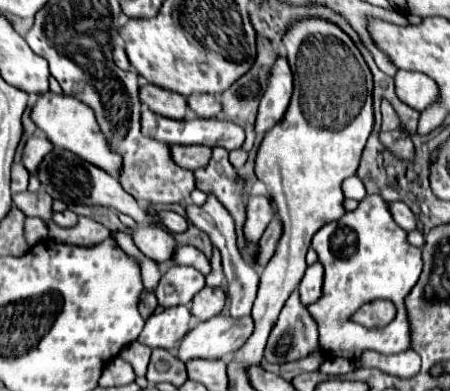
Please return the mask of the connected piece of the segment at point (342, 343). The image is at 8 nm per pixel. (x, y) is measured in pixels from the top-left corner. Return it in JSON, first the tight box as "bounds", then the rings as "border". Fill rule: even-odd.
{"bounds":[308,195,422,359],"border":[[[366,195],[358,207],[344,213],[342,219],[332,221],[316,233],[312,247],[318,253],[320,263],[324,263],[324,283],[322,297],[308,305],[308,313],[316,317],[320,349],[332,357],[358,359],[364,349],[374,349],[378,353],[402,353],[412,347],[412,331],[408,325],[408,313],[404,299],[416,285],[422,271],[420,249],[406,241],[406,231],[400,229],[382,197]],[[372,299],[392,299],[398,313],[396,319],[384,329],[366,329],[358,323],[348,321],[364,303]]]}

